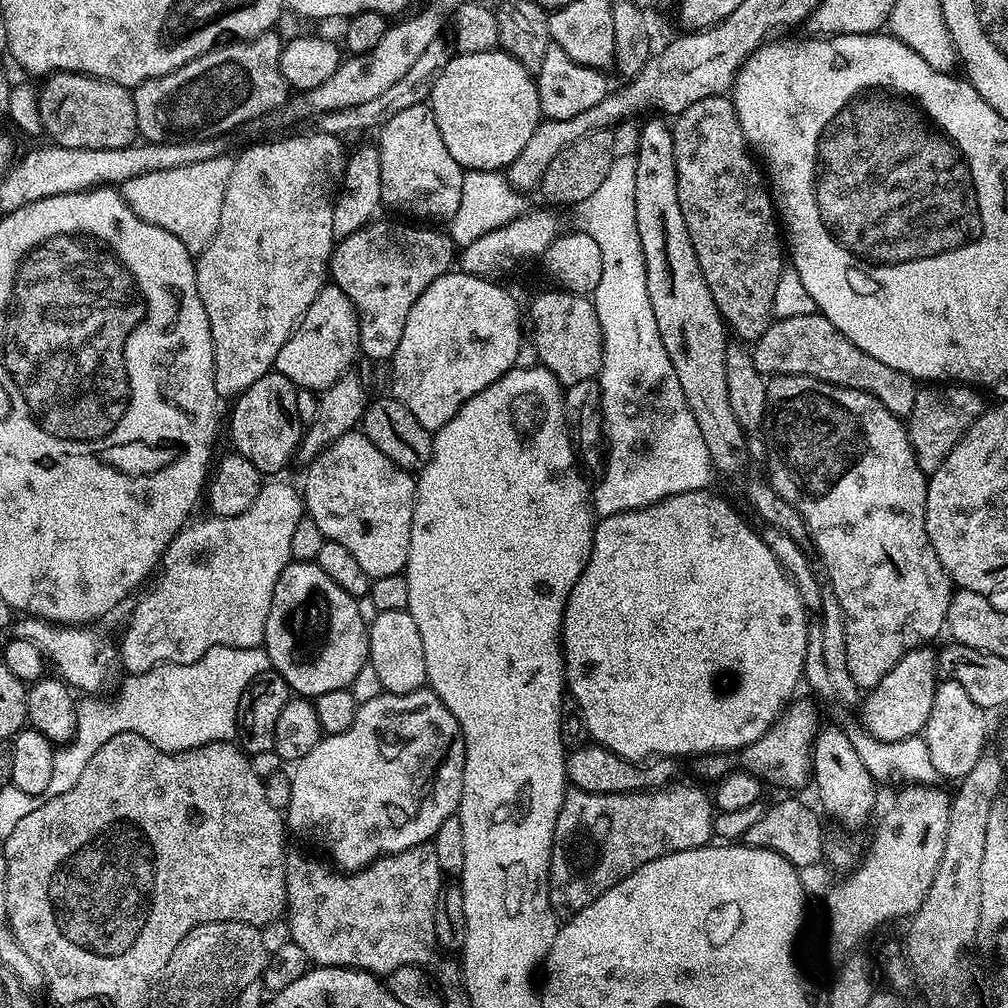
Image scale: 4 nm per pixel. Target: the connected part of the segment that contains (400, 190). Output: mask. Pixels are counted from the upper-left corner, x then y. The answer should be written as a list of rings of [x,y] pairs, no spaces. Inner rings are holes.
[[[427,103],[409,106],[401,110],[379,129],[380,144],[378,151],[381,164],[381,205],[393,208],[396,212],[405,212],[405,217],[416,222],[450,222],[454,214],[458,214],[458,202],[462,202],[462,182],[465,169],[450,158],[450,150],[446,150],[446,142],[442,142],[442,134],[438,134],[438,122],[434,122],[434,114]]]

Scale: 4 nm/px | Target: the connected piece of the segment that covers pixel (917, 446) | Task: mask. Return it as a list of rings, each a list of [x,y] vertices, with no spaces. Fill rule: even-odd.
[[[932,382],[917,391],[914,410],[906,418],[906,427],[908,437],[912,440],[912,449],[916,452],[916,461],[926,474],[936,472],[938,466],[946,462],[950,450],[954,450],[954,446],[964,437],[968,427],[984,412],[986,401],[979,394],[981,395],[975,387],[964,382]]]

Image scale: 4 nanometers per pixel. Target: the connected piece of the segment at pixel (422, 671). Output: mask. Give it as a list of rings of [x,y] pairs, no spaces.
[[[386,610],[376,612],[368,624],[368,664],[370,672],[376,675],[376,680],[381,684],[383,691],[389,696],[401,696],[411,692],[419,692],[428,683],[426,674],[426,654],[422,650],[422,634],[418,634],[418,625],[406,610]]]

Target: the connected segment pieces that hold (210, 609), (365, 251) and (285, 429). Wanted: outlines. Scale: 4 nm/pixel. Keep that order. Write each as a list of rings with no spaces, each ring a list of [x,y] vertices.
[[[272,478],[269,482],[261,483],[258,498],[254,498],[254,506],[237,516],[212,516],[204,520],[201,524],[189,523],[182,531],[168,543],[168,550],[162,557],[162,572],[164,577],[160,580],[160,588],[153,590],[152,594],[145,598],[136,608],[136,613],[132,616],[132,625],[128,628],[128,633],[124,636],[124,641],[120,644],[120,660],[124,663],[124,672],[135,674],[137,672],[149,672],[152,668],[160,664],[189,664],[195,660],[200,660],[206,654],[206,650],[226,646],[227,648],[259,648],[264,643],[264,631],[266,630],[266,618],[270,614],[270,602],[274,598],[274,586],[282,574],[282,570],[292,560],[290,554],[290,541],[294,538],[294,529],[298,522],[305,519],[306,509],[301,496],[292,484],[280,480],[284,478]]]
[[[380,220],[369,223],[367,226],[360,228],[356,233],[350,234],[344,240],[339,241],[332,249],[332,258],[330,261],[330,280],[335,287],[340,288],[346,294],[346,298],[350,298],[350,302],[356,307],[358,314],[358,322],[360,323],[360,352],[368,355],[372,360],[391,361],[394,350],[398,350],[398,342],[402,339],[402,329],[406,327],[406,317],[410,315],[410,306],[414,306],[414,302],[418,302],[418,298],[422,294],[422,290],[426,290],[426,286],[430,286],[430,282],[434,282],[434,278],[444,276],[454,264],[454,245],[451,235],[435,232],[432,226],[417,226],[412,222],[404,222],[408,224],[395,224],[392,220]]]
[[[278,371],[267,372],[254,386],[235,397],[232,408],[232,444],[262,474],[280,474],[297,455],[302,439],[302,425],[295,402],[297,387]]]

